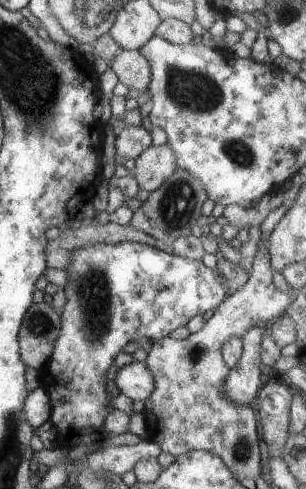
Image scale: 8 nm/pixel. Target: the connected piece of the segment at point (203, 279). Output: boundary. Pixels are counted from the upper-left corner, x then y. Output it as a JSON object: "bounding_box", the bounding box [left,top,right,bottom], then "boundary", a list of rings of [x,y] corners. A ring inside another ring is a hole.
{"bounding_box":[43,242,228,449],"boundary":[[[121,242],[121,243],[86,243],[80,248],[72,251],[71,257],[69,258],[69,265],[67,266],[68,282],[63,288],[66,295],[66,304],[59,310],[61,316],[60,334],[56,339],[53,346],[52,354],[50,355],[49,361],[43,373],[50,374],[50,378],[56,382],[46,386],[45,391],[49,396],[50,409],[50,422],[56,428],[56,444],[60,448],[72,449],[75,446],[92,446],[98,444],[98,442],[105,445],[105,420],[108,413],[114,408],[117,408],[115,399],[106,390],[106,373],[110,368],[116,355],[132,340],[137,341],[140,338],[149,338],[152,342],[160,340],[161,338],[170,336],[173,330],[180,327],[188,327],[188,322],[192,321],[197,314],[204,314],[208,310],[214,310],[222,301],[227,297],[228,286],[227,280],[224,278],[223,282],[218,280],[217,273],[213,272],[210,268],[207,268],[202,261],[195,261],[187,259],[174,254],[167,254],[166,252],[135,242]]]}

